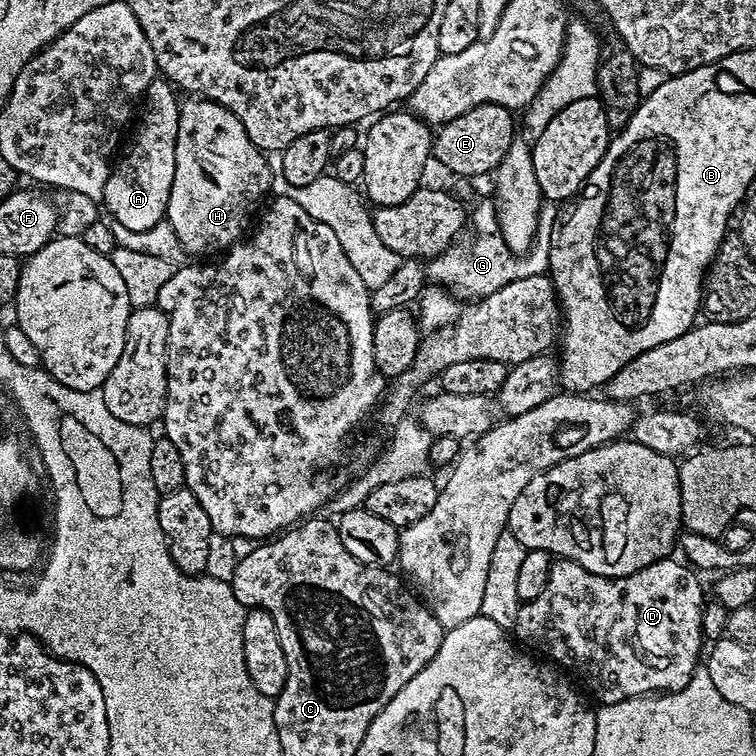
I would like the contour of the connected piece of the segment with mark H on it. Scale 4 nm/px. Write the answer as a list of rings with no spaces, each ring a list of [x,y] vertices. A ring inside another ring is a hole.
[[[203,98],[185,99],[180,106],[180,117],[178,118],[178,142],[174,146],[174,186],[170,186],[170,202],[168,203],[168,211],[166,219],[170,222],[170,226],[176,231],[176,241],[180,244],[181,249],[187,252],[216,252],[212,254],[220,254],[232,247],[237,240],[245,235],[246,229],[249,227],[250,221],[253,219],[252,211],[256,208],[256,203],[265,195],[269,195],[272,187],[272,171],[268,165],[268,157],[260,149],[254,146],[254,142],[250,142],[250,138],[246,134],[246,130],[242,126],[242,122],[238,122],[236,115],[230,110],[226,110],[221,104],[215,104],[212,100]]]

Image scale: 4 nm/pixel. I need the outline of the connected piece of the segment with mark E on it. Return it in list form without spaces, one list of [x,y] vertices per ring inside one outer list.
[[[479,104],[466,110],[466,114],[458,114],[458,118],[439,125],[431,151],[435,163],[437,160],[442,167],[449,168],[456,178],[475,178],[478,174],[495,173],[502,158],[506,158],[506,150],[510,150],[518,136],[518,124],[512,121],[512,116],[506,106]]]

